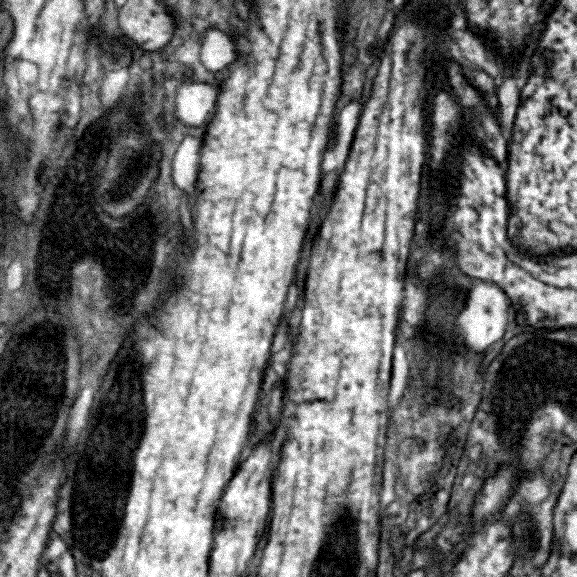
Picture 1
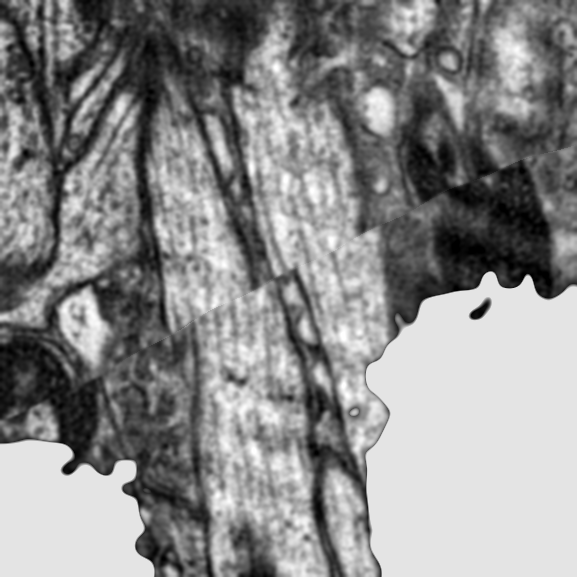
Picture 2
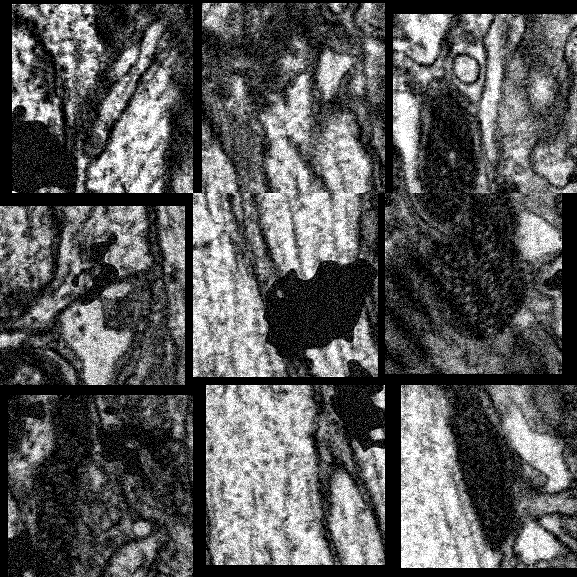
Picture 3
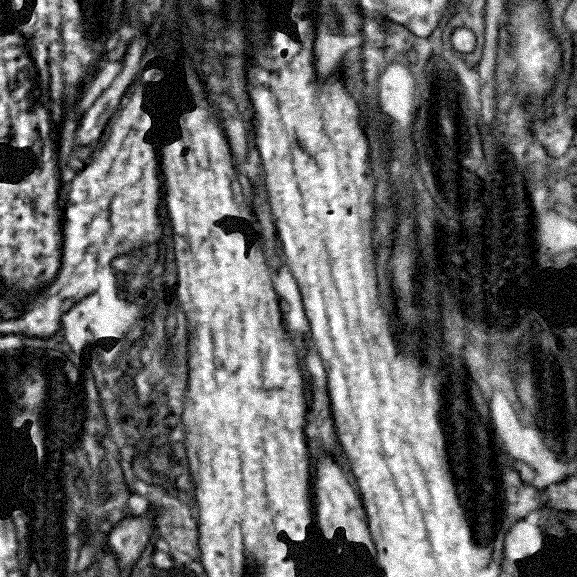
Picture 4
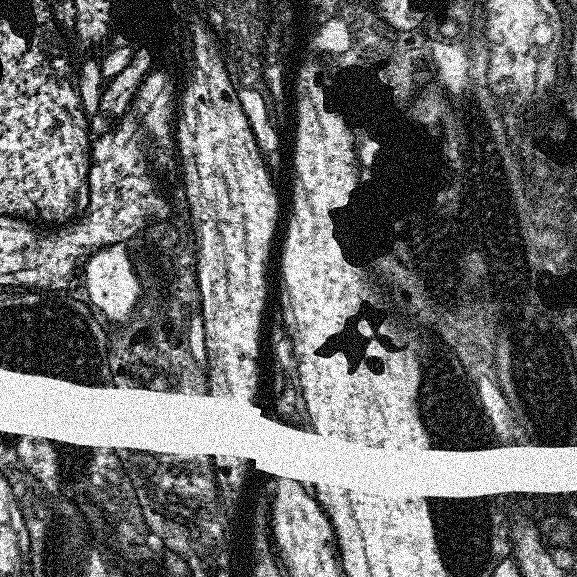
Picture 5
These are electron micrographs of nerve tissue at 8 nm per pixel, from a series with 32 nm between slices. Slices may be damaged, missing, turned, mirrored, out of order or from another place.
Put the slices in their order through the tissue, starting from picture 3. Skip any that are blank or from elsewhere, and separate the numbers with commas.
3, 4, 2, 5, 1

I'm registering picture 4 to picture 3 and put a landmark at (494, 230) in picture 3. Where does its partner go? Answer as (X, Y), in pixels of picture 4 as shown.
(513, 227)

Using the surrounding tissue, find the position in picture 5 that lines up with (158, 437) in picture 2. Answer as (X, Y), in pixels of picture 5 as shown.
(166, 468)

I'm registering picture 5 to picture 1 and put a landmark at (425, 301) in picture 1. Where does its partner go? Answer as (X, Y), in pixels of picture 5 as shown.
(172, 266)

